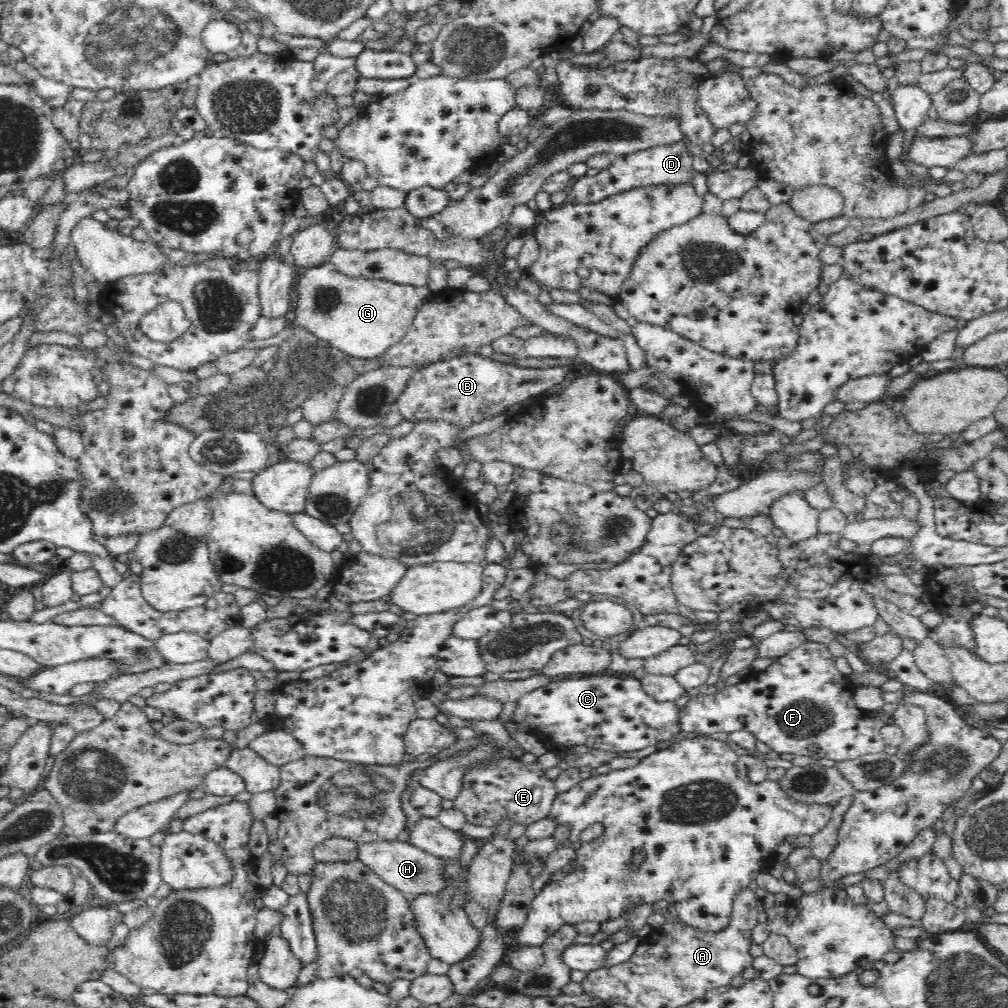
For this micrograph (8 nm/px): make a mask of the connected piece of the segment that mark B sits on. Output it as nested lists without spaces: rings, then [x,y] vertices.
[[[478,354],[462,355],[428,364],[414,372],[397,394],[393,408],[410,422],[442,421],[451,424],[451,428],[461,428],[463,431],[475,422],[505,413],[510,406],[560,385],[568,372],[569,368],[566,367],[524,368]]]

